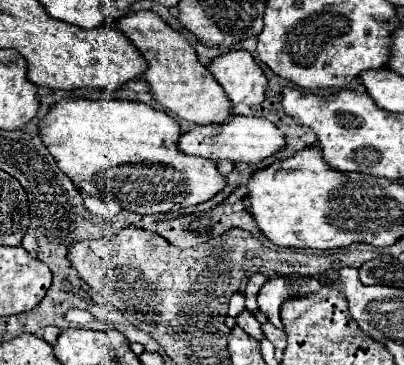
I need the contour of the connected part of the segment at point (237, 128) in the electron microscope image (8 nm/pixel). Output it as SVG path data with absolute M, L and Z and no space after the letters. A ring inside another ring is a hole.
M233 114L231 120L223 124L195 126L195 130L181 134L177 140L177 148L183 154L203 156L209 160L231 160L231 162L249 162L249 164L261 162L263 158L275 154L283 146L285 146L285 136L273 122L261 116L237 116L237 114Z

